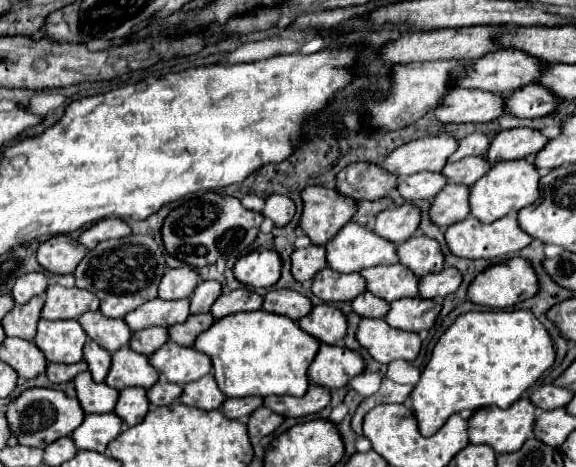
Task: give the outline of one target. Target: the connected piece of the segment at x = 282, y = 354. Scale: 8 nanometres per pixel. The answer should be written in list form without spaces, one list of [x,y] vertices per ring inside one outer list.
[[[266,311],[226,315],[196,337],[194,349],[208,355],[212,373],[226,397],[248,395],[294,395],[302,397],[308,389],[308,365],[312,363],[320,343],[308,337],[298,323]]]

